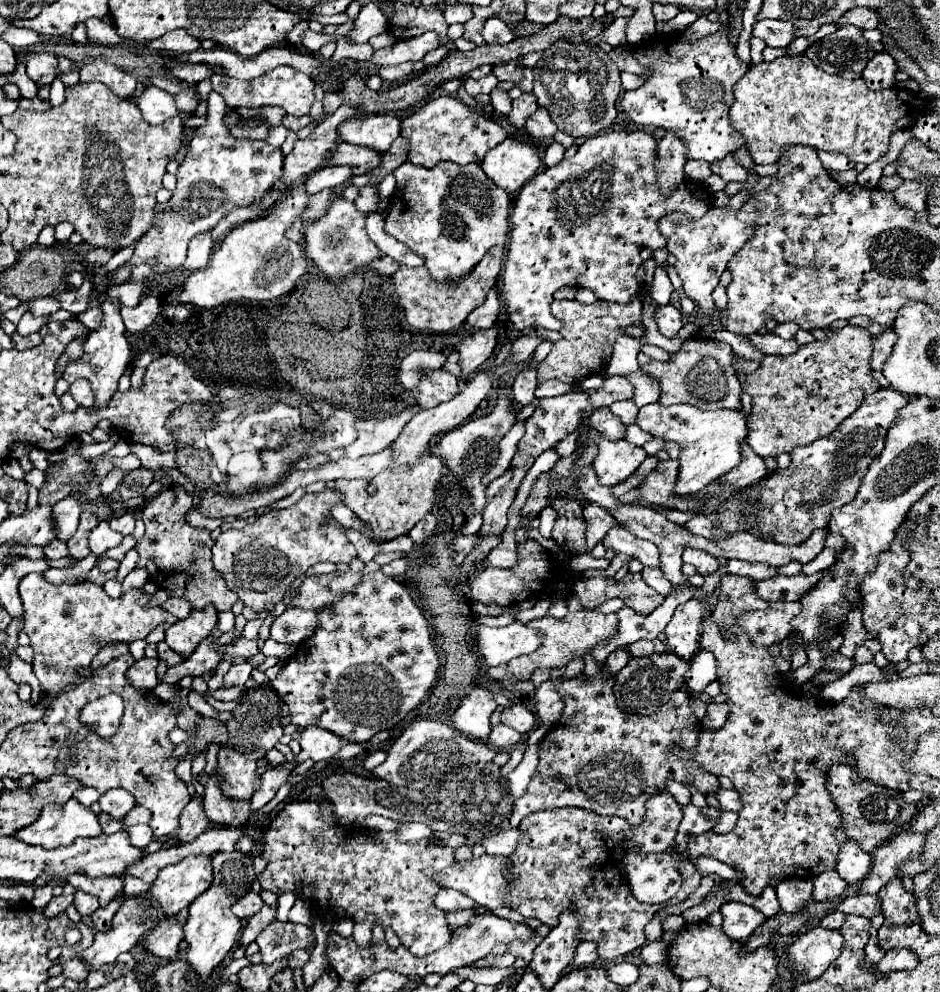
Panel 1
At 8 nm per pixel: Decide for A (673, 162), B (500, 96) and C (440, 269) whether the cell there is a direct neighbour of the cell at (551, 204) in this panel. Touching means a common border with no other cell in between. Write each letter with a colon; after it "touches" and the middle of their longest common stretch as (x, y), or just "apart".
A: touches (658, 173)
B: apart
C: touches (509, 220)

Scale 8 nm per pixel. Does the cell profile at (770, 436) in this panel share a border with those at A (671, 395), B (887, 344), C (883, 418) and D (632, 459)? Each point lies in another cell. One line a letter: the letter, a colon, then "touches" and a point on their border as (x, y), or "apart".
A: touches (754, 370)
B: touches (871, 354)
C: touches (838, 425)
D: apart

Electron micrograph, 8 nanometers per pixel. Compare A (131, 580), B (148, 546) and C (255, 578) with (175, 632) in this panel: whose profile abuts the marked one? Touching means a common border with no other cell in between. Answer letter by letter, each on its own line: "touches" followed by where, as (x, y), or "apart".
A: apart
B: touches (208, 605)
C: apart

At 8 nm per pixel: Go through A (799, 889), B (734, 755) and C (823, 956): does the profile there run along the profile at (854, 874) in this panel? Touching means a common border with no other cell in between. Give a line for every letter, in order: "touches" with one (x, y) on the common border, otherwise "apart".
A: apart
B: touches (839, 852)
C: apart

